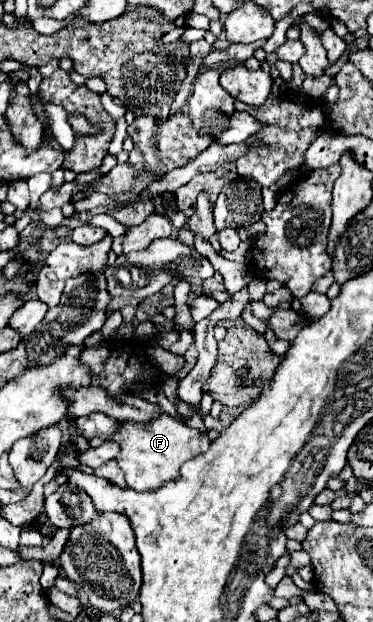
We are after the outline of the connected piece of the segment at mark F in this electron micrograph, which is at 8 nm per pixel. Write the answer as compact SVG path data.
M162 414L156 420L150 422L120 422L122 428L110 436L112 442L120 444L120 452L116 456L116 462L120 470L124 472L126 484L134 490L148 490L148 488L158 488L166 480L176 480L180 466L206 452L210 448L210 438L206 434L200 434L194 428L188 428L180 420Z

